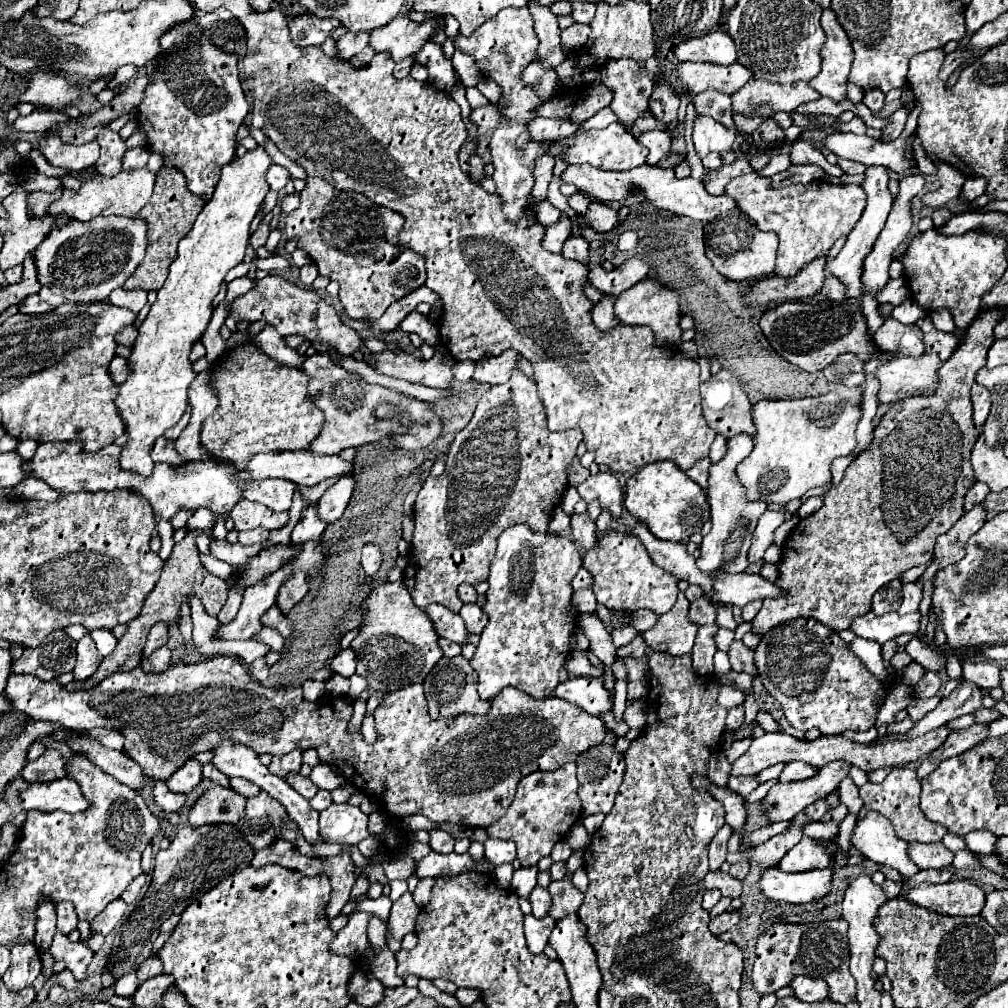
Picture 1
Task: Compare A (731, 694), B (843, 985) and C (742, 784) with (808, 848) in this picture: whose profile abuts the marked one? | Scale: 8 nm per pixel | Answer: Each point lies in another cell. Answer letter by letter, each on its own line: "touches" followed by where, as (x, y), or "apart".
A: apart
B: apart
C: apart

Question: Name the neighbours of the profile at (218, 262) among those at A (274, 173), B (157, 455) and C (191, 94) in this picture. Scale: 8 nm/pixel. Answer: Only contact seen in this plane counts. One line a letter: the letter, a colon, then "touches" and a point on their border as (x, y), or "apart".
A: touches (266, 177)
B: touches (150, 449)
C: touches (218, 177)

